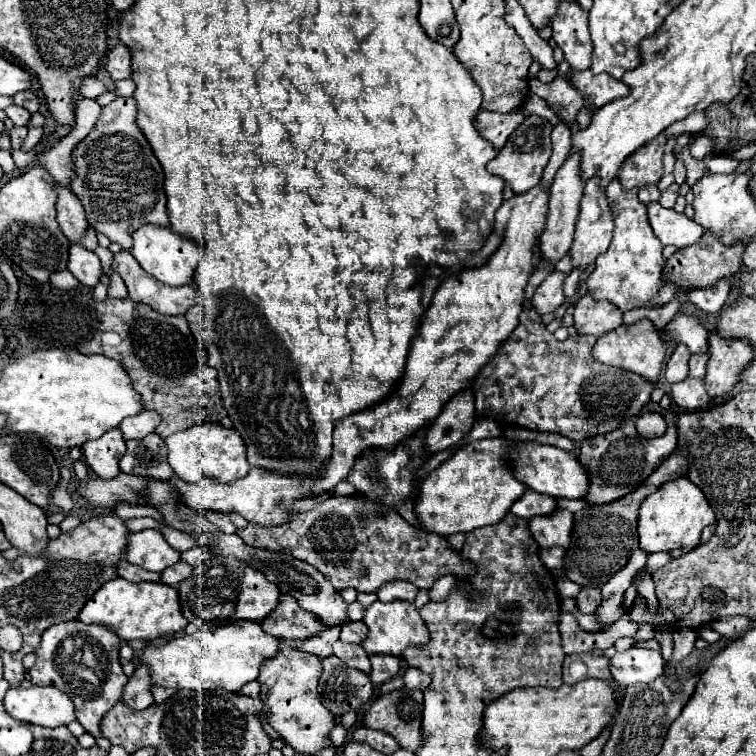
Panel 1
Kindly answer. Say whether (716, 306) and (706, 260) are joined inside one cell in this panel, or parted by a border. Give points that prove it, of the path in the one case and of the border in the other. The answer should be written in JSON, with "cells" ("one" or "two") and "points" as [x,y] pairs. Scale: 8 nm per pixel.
{"cells":"two","points":[[689,289],[710,287],[712,286],[712,284],[717,283],[718,280],[726,278],[732,279]]}

